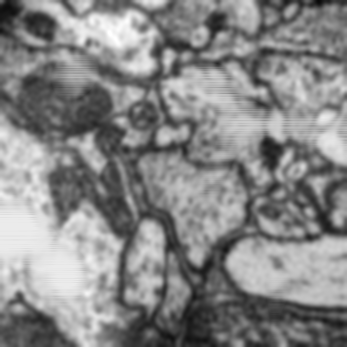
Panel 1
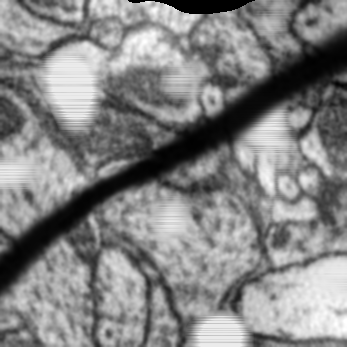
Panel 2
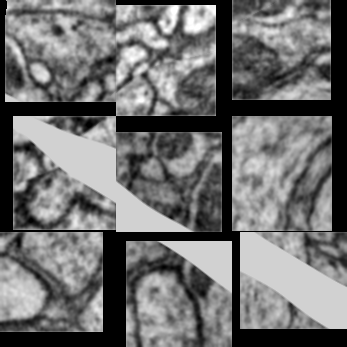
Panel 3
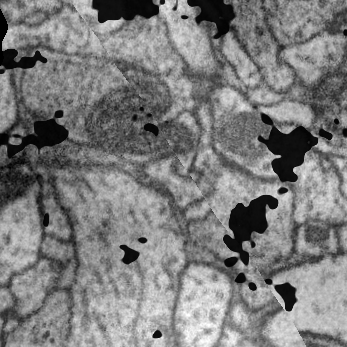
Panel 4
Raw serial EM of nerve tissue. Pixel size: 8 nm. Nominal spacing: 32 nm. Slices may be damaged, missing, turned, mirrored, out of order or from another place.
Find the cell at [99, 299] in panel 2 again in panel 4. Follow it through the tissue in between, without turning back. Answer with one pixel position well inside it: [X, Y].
[204, 301]

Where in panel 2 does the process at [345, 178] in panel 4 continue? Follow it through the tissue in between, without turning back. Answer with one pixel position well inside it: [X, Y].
[288, 188]

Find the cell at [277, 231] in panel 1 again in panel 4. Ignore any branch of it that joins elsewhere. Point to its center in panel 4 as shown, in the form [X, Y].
[315, 239]

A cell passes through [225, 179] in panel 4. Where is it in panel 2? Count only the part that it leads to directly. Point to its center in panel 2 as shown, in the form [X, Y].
[205, 248]

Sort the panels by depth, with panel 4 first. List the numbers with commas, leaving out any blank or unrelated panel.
4, 3, 1, 2

